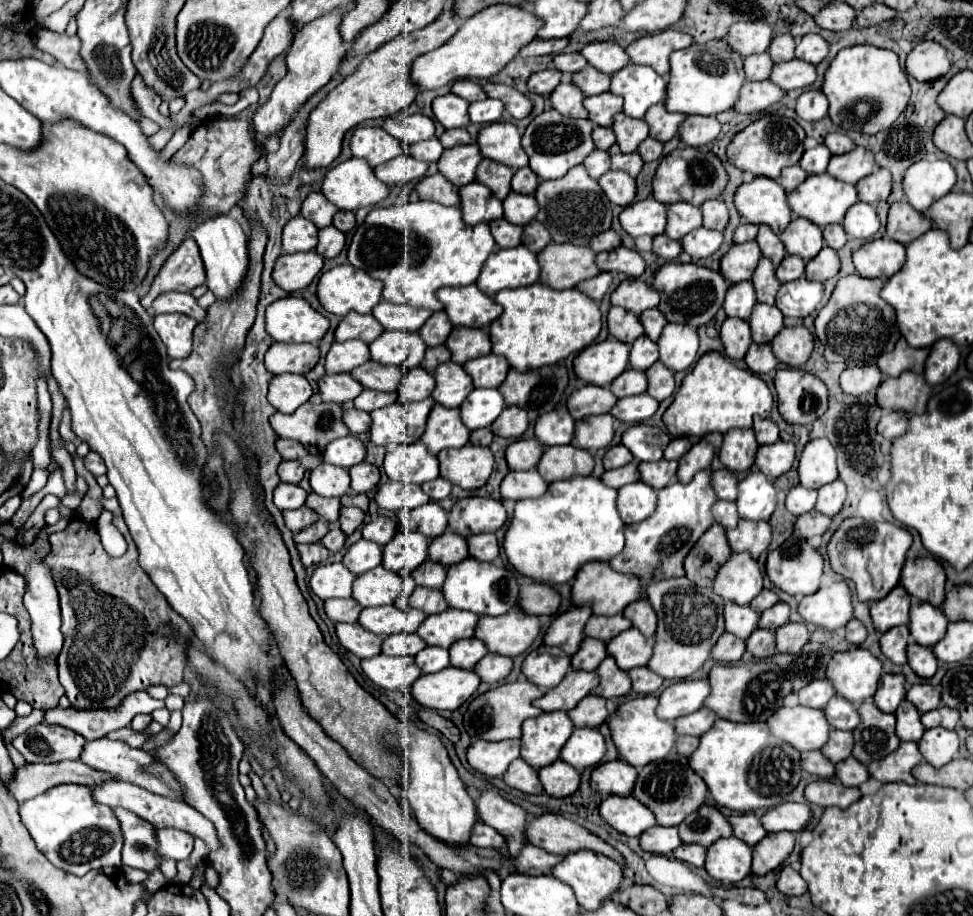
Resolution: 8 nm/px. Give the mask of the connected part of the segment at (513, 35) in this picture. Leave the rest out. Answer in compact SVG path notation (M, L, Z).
M508 4L488 6L476 16L464 20L446 44L414 60L412 82L418 90L436 90L458 78L490 78L498 74L526 42L536 38L536 28L540 28L540 20L536 22L532 12Z

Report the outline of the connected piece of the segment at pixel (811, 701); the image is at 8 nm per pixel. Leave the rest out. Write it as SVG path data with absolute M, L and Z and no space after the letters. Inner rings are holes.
M824 678L824 680L812 680L810 684L806 684L800 692L798 692L798 698L800 698L800 704L802 706L810 706L810 708L820 708L824 710L828 700L836 696L836 688L834 684Z

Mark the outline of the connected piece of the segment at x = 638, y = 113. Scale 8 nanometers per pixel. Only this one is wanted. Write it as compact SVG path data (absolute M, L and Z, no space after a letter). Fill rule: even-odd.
M628 64L612 74L610 92L624 98L624 114L642 118L650 106L666 100L666 80L650 66Z

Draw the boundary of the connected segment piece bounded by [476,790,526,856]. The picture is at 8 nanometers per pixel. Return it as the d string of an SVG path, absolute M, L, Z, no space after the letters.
M482 790L478 794L476 810L484 824L496 828L504 836L510 854L516 856L516 852L520 852L520 848L524 846L524 824L526 824L524 808L502 798L494 790Z

